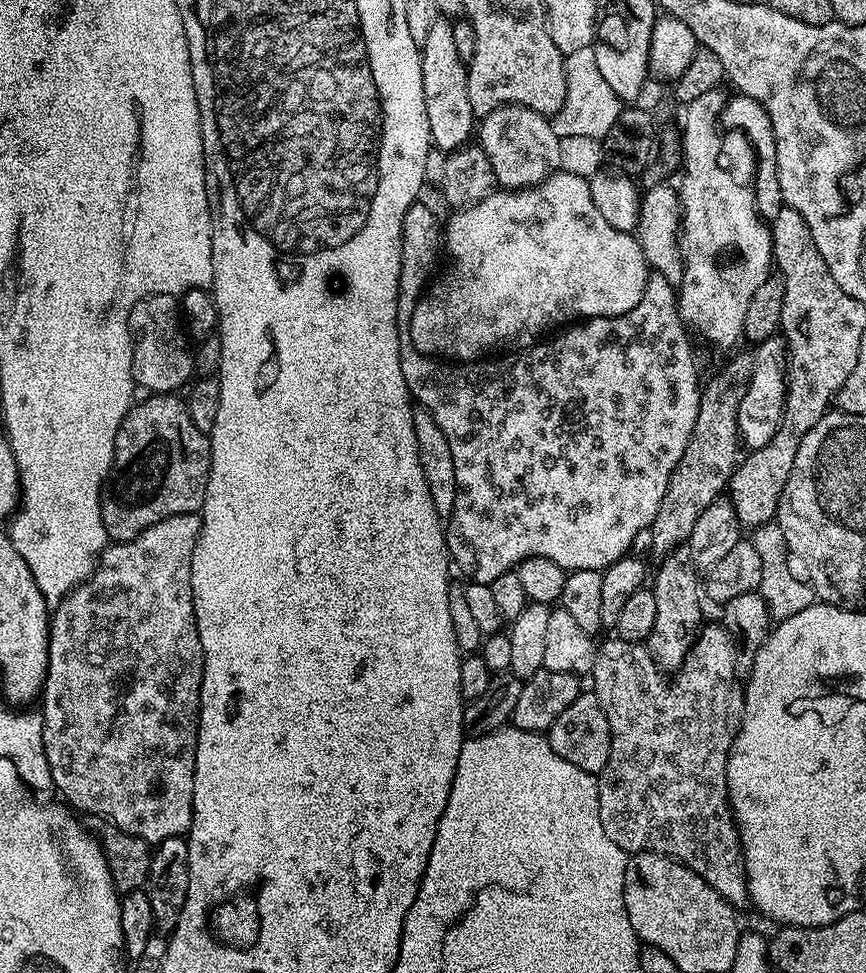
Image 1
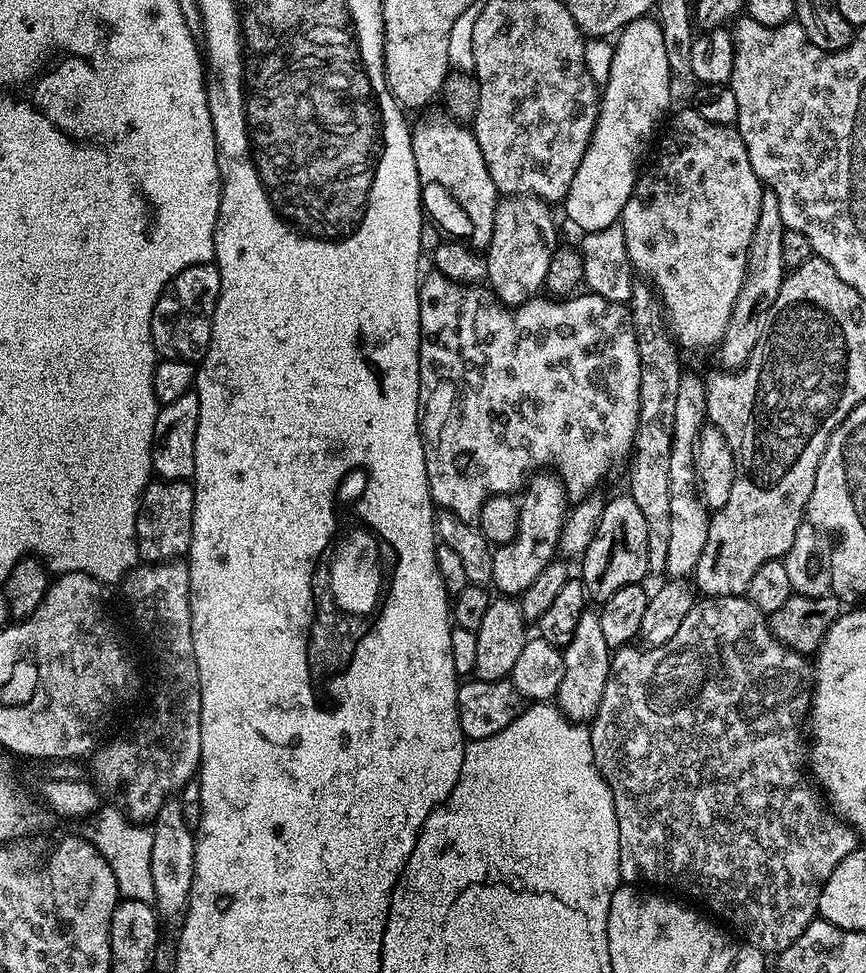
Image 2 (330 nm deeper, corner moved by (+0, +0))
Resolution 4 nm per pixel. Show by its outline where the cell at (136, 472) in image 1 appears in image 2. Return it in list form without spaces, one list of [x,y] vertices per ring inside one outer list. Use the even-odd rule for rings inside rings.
[[[157,479],[144,489],[143,514],[136,519],[136,545],[144,562],[172,562],[187,557],[192,541],[192,511],[196,494],[191,483]]]

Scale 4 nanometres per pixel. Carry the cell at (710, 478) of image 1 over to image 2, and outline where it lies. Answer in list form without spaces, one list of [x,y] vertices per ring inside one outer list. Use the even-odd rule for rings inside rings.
[[[766,190],[762,194],[762,206],[758,210],[758,222],[754,226],[754,238],[750,238],[742,290],[738,290],[738,298],[730,314],[724,341],[718,346],[721,369],[735,370],[744,365],[750,354],[754,354],[754,346],[758,346],[758,338],[762,338],[762,330],[766,330],[766,318],[770,314],[770,306],[774,306],[774,298],[778,298],[778,290],[782,290],[782,282],[786,275],[782,256],[784,230],[782,210],[778,210],[778,198],[771,190]]]

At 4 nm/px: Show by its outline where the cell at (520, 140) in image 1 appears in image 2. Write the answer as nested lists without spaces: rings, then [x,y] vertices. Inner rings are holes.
[[[509,197],[499,201],[494,230],[486,249],[486,282],[496,299],[515,308],[533,299],[544,285],[547,267],[558,247],[549,205],[536,197]]]

